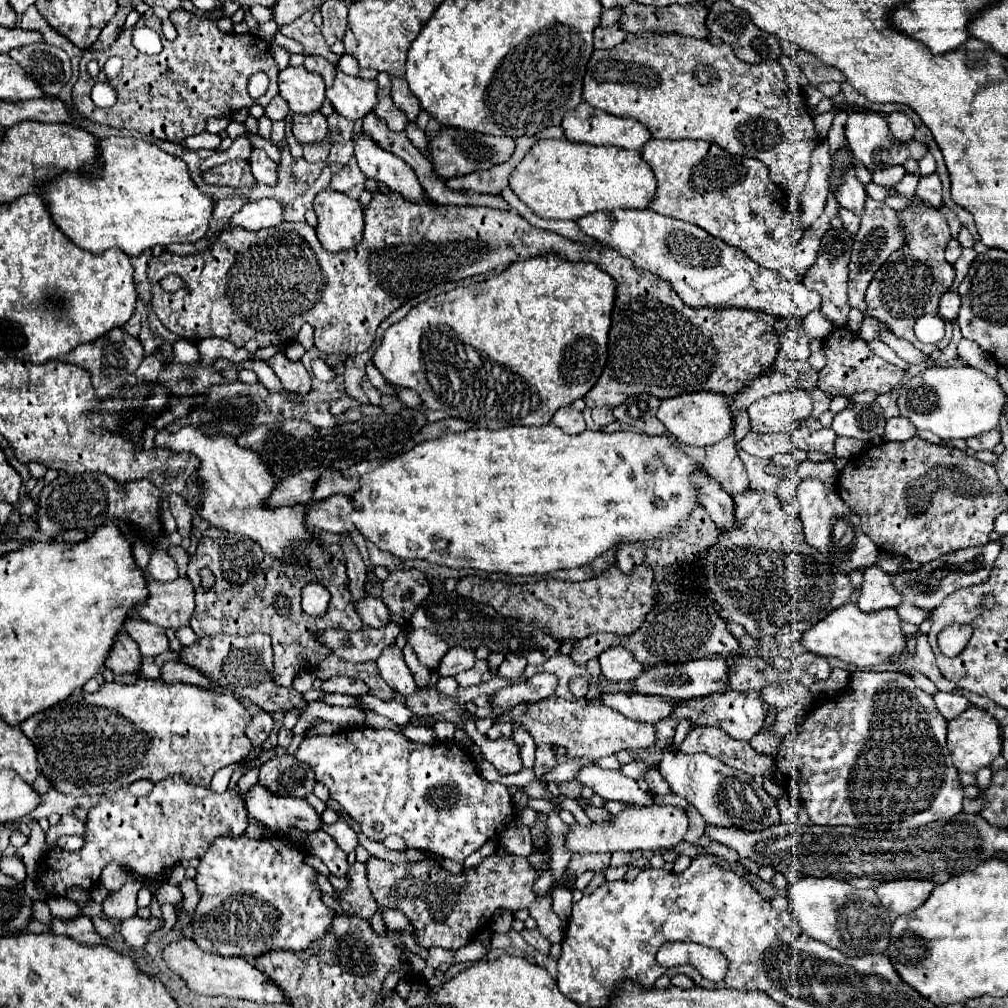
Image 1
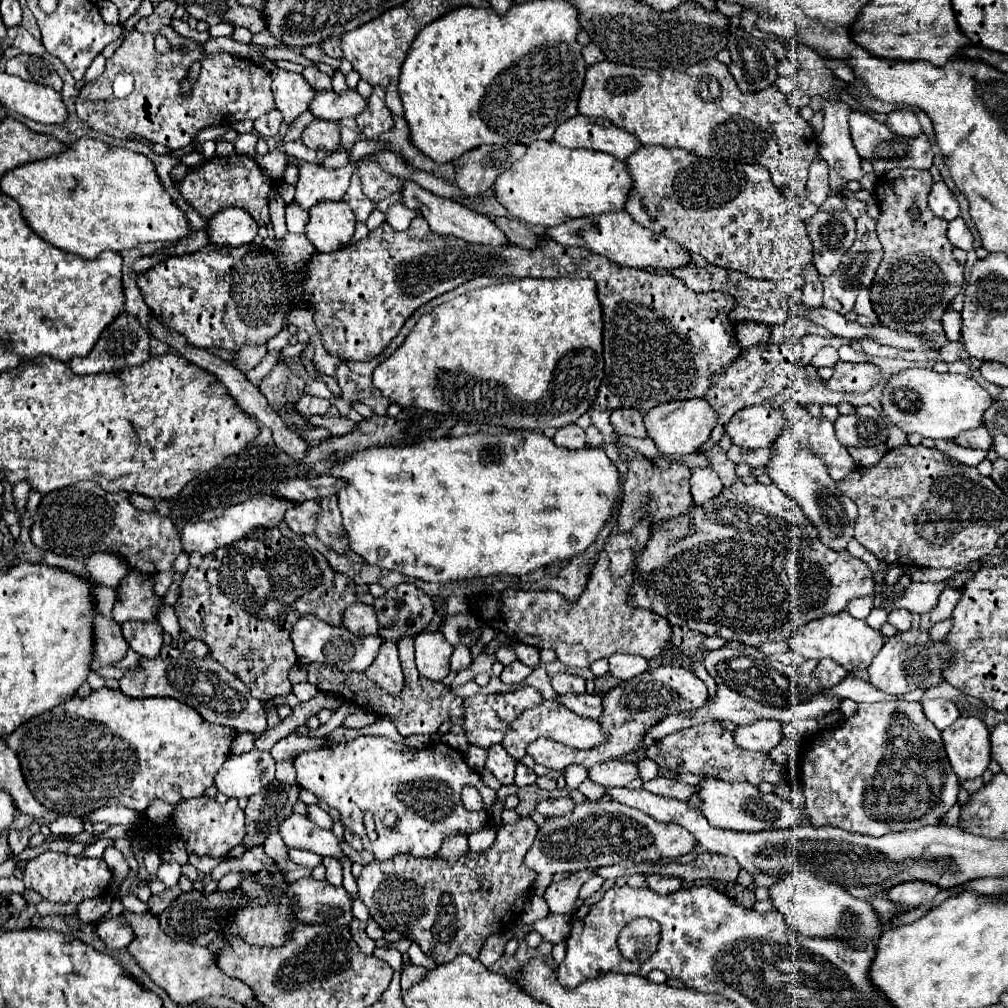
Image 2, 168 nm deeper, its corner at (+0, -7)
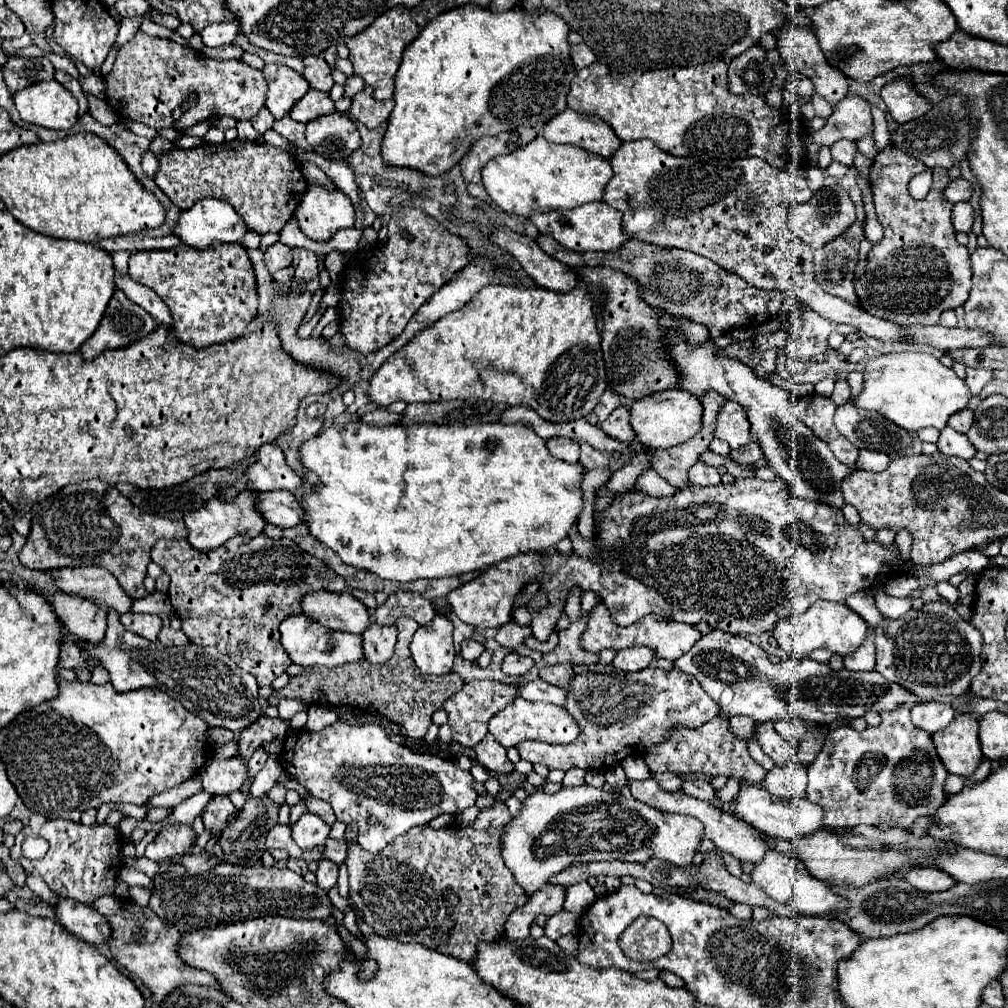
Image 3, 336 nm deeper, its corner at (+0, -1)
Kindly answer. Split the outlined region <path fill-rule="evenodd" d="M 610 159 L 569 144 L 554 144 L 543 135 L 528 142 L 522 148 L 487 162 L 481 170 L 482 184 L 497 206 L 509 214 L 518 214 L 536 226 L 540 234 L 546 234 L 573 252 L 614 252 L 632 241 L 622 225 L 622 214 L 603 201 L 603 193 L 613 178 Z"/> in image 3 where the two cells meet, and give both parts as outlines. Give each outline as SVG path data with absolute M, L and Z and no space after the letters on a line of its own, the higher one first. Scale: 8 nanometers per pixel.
M543 135L522 148L487 162L481 170L482 184L497 206L509 214L530 218L552 210L578 208L588 202L603 201L603 193L613 178L610 159L569 144L554 144Z
M605 201L588 202L573 209L533 214L530 216L530 221L540 234L546 234L573 252L614 252L623 247L625 243L632 241L632 237L623 228L622 214Z

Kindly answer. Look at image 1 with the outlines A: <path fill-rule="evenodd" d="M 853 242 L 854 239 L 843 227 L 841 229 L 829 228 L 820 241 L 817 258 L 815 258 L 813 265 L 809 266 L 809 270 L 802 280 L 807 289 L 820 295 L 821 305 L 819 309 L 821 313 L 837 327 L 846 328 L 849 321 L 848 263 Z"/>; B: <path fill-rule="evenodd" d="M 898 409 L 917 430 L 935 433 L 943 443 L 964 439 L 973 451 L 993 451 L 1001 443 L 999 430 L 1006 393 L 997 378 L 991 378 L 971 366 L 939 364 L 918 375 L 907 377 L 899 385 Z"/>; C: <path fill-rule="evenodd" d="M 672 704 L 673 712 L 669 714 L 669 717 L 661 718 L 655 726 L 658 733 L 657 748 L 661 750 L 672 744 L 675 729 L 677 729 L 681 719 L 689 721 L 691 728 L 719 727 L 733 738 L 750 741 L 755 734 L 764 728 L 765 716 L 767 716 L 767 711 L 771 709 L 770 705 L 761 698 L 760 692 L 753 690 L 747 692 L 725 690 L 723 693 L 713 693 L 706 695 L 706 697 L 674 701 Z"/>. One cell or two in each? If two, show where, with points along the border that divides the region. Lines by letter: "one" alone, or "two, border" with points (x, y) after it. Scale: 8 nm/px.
A: one
B: two, border (998, 430), (983, 432), (966, 440)
C: one

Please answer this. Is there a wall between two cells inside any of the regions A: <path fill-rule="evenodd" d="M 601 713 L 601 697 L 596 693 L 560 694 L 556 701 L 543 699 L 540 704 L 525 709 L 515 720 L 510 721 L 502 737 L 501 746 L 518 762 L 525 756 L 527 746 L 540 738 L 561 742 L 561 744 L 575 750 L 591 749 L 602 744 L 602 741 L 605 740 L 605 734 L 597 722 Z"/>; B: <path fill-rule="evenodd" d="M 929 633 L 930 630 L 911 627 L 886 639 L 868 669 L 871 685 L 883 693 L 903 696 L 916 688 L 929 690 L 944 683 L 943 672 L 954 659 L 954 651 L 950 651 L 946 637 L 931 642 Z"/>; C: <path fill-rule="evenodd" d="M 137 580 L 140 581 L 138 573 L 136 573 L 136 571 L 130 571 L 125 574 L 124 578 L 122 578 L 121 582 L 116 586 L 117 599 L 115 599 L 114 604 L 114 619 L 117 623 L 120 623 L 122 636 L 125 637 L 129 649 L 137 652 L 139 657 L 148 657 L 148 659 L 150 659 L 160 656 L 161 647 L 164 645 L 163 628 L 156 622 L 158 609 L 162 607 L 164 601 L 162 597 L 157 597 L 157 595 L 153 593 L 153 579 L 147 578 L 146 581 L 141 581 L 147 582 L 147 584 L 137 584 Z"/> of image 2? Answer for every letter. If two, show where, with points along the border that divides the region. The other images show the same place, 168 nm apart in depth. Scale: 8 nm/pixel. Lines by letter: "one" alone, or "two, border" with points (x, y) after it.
A: two, border (555, 701), (576, 713), (596, 719)
B: one
C: two, border (155, 621), (132, 619), (120, 623)

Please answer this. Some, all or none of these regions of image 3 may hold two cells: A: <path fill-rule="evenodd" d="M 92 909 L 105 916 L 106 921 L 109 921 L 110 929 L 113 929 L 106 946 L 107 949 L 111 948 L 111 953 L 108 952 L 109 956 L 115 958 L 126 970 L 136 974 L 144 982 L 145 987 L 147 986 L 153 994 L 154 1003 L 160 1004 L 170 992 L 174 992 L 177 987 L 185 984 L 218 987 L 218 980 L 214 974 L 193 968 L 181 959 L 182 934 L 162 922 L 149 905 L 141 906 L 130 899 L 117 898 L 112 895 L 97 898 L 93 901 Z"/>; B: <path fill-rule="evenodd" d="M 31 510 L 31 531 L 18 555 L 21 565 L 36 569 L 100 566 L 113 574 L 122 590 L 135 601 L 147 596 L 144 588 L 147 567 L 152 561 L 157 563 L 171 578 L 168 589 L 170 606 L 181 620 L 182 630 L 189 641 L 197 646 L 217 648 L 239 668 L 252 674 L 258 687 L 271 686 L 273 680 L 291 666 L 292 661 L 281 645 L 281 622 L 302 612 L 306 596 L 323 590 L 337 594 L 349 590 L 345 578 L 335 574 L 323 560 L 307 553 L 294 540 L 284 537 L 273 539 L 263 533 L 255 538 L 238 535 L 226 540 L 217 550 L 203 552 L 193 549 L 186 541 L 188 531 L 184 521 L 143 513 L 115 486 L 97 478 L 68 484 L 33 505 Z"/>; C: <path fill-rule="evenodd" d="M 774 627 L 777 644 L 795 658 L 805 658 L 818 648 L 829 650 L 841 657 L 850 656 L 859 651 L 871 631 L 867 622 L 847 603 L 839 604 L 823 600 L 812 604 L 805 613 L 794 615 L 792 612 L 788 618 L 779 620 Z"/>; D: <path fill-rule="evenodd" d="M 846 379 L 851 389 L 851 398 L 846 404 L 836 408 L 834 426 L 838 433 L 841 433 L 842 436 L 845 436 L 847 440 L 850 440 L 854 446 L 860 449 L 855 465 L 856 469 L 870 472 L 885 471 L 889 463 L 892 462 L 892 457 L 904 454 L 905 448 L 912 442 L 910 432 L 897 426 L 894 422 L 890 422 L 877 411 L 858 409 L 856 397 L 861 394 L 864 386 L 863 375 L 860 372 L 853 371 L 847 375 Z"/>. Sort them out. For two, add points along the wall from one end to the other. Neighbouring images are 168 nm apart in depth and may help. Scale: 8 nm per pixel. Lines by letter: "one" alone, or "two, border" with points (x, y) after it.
A: one
B: two, border (185, 539), (160, 538), (150, 552), (152, 560)
C: one
D: two, border (860, 449), (864, 447), (885, 451), (892, 456)

